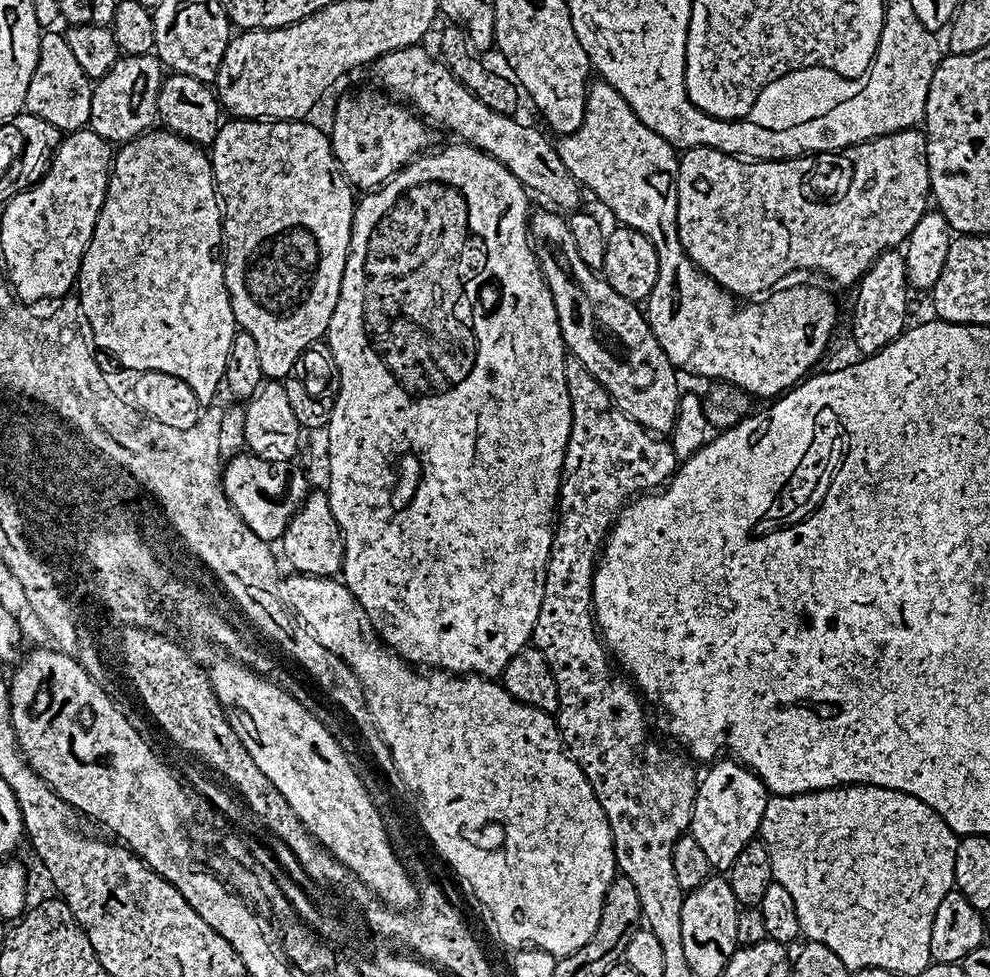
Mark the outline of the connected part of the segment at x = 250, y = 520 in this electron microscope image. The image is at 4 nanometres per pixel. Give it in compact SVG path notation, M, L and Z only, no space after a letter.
M251 454L233 456L223 465L222 483L226 498L258 538L279 541L292 521L292 515L308 496L308 476L298 465L290 460L267 460Z

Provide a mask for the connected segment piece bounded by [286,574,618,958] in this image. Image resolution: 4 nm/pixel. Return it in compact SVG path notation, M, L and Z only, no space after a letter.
M292 574L289 575L289 580L286 580L286 603L293 616L296 617L297 621L302 622L303 627L307 628L309 632L312 633L314 639L321 644L326 650L330 650L334 655L341 656L341 658L349 664L352 668L352 673L358 678L358 682L362 686L364 691L364 700L368 703L368 709L370 714L374 718L377 730L380 731L380 737L386 742L386 746L390 750L390 754L394 758L394 766L396 767L395 775L400 776L400 780L409 788L410 791L416 795L416 804L420 807L420 824L424 827L424 832L428 835L428 840L430 843L436 847L436 852L465 880L466 883L472 887L472 892L477 896L478 899L484 903L484 908L486 911L492 915L492 924L496 927L496 932L500 935L500 940L504 944L509 944L509 949L516 950L521 946L528 945L534 948L541 948L546 950L550 954L554 954L557 958L562 956L569 956L574 954L582 946L586 946L586 942L590 942L590 938L594 938L594 930L598 930L598 922L600 921L600 915L602 914L602 906L604 905L604 899L606 898L606 890L612 884L612 880L618 874L618 869L616 867L616 855L612 849L612 835L610 834L610 826L606 822L606 814L602 810L602 806L598 802L598 798L594 794L594 790L590 786L590 782L586 778L586 774L582 774L582 770L576 761L568 755L561 739L560 730L556 727L555 719L549 713L538 710L537 708L531 708L525 704L518 703L508 691L504 689L503 683L493 682L491 679L485 678L479 674L453 674L451 672L446 672L443 670L428 670L420 671L417 670L413 665L407 663L400 656L397 656L391 648L385 646L379 639L374 638L374 633L368 623L366 614L362 610L362 606L354 598L354 594L350 594L350 590L343 582L339 579L330 576L306 576L303 574Z

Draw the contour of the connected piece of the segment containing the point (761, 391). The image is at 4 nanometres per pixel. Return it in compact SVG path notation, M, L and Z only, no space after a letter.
M724 291L724 300L720 300L720 316L708 316L708 328L720 320L720 336L716 336L716 332L708 332L708 340L704 340L704 332L700 332L700 352L716 352L716 372L703 372L701 379L734 384L751 397L770 400L795 387L812 370L810 368L825 352L834 328L833 304L816 296L781 298L778 292L771 293L769 298L765 303L762 300L751 301L749 310L744 306L737 309L734 307L735 297Z

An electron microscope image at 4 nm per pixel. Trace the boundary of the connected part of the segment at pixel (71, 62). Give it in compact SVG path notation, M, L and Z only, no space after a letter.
M48 30L41 35L38 66L34 66L34 74L26 90L23 111L42 118L42 122L50 122L50 126L54 126L62 134L67 134L78 131L88 123L93 81L88 79L82 66L78 66L64 32L52 31L56 30Z

